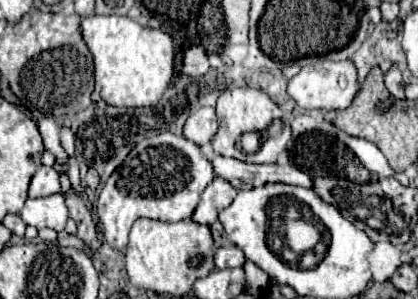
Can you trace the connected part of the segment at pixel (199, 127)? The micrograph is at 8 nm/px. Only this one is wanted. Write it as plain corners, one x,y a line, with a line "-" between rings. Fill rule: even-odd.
202,107
188,117
184,125
184,137
196,145
208,145
218,131
214,107

